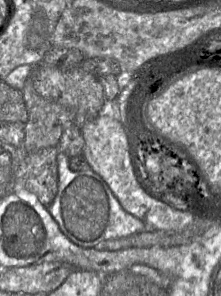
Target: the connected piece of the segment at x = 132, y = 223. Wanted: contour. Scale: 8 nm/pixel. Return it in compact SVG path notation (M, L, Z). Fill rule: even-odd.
M58 152L58 192L47 209L61 232L72 243L82 248L94 248L108 240L126 238L146 231L146 225L140 219L122 208L102 177L91 168L72 171L69 159L63 152Z

